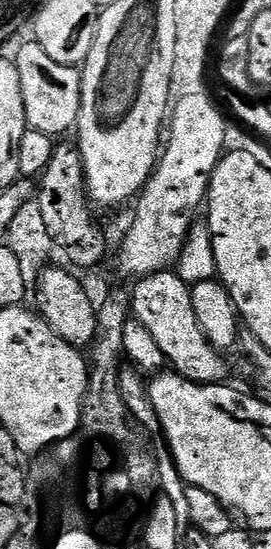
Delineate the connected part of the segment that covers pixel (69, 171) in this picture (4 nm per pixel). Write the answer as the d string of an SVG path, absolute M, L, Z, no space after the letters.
M61 142L57 146L54 157L50 157L50 165L46 165L44 174L38 179L38 202L41 207L43 220L46 221L46 229L49 230L55 246L73 263L71 266L76 267L96 267L103 261L104 255L109 254L109 249L104 241L103 230L92 220L93 204L88 197L88 184L84 181L84 162L80 156L79 146Z

